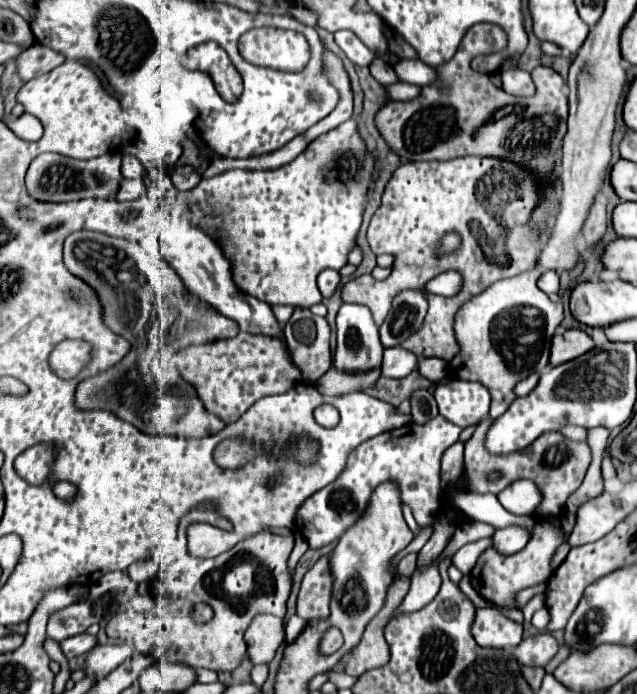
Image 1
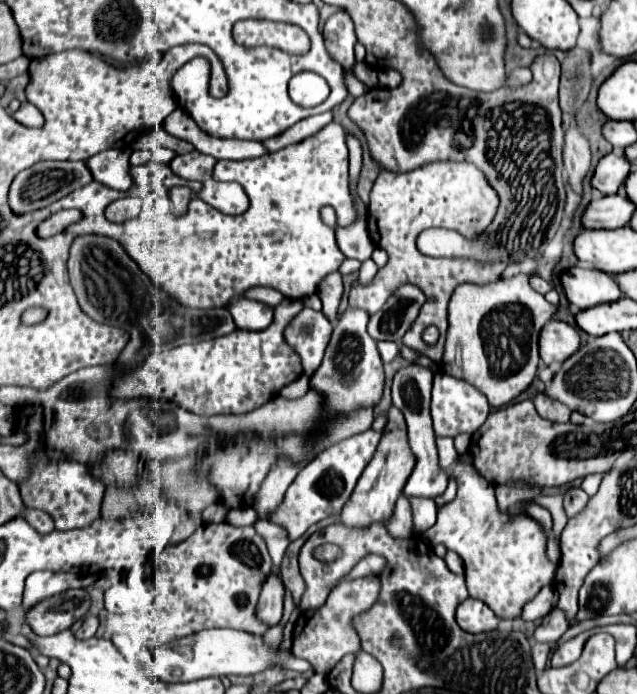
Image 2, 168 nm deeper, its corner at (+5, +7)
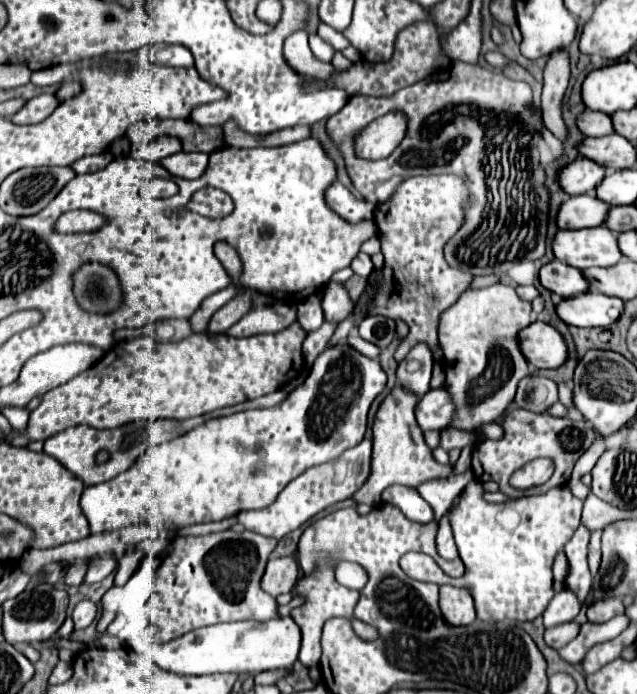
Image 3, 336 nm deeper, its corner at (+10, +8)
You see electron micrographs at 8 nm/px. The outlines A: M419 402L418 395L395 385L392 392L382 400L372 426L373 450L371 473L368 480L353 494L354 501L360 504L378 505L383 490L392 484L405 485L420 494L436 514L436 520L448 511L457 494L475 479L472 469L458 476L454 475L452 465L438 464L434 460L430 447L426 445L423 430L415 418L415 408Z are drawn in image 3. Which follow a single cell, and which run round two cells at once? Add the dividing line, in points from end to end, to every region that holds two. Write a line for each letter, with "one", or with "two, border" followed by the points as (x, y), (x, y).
A: two, border (453, 475), (425, 480), (415, 489)

